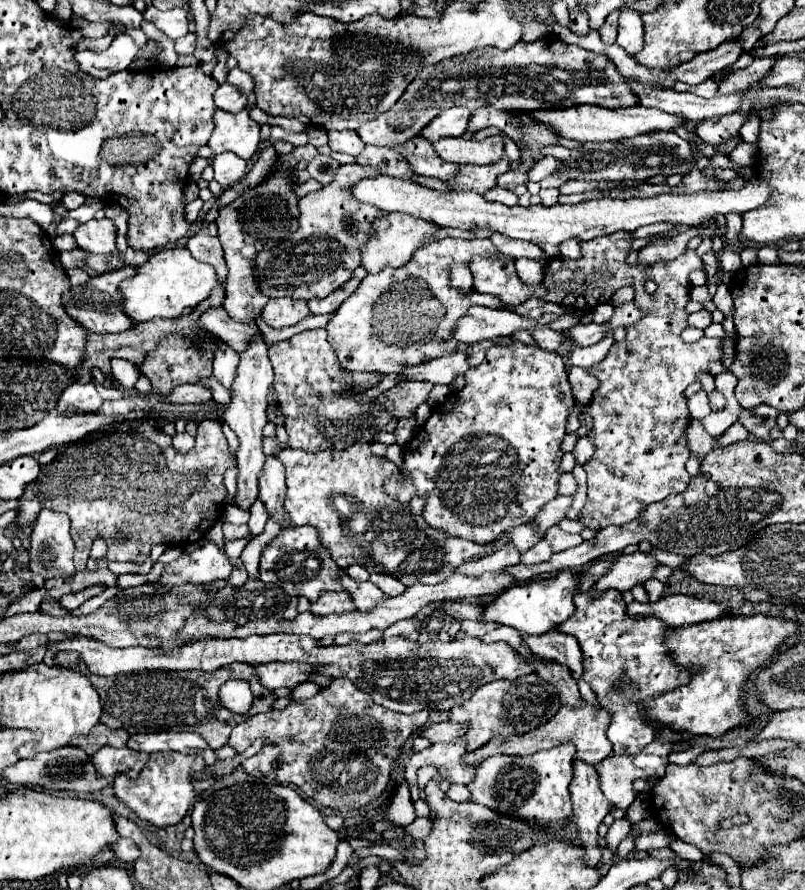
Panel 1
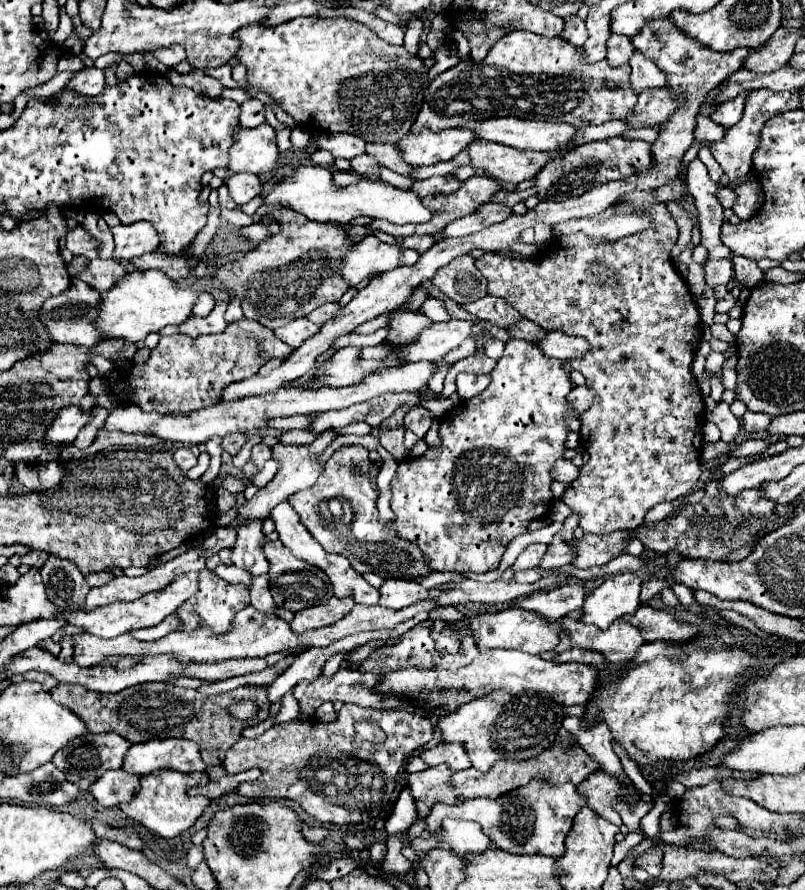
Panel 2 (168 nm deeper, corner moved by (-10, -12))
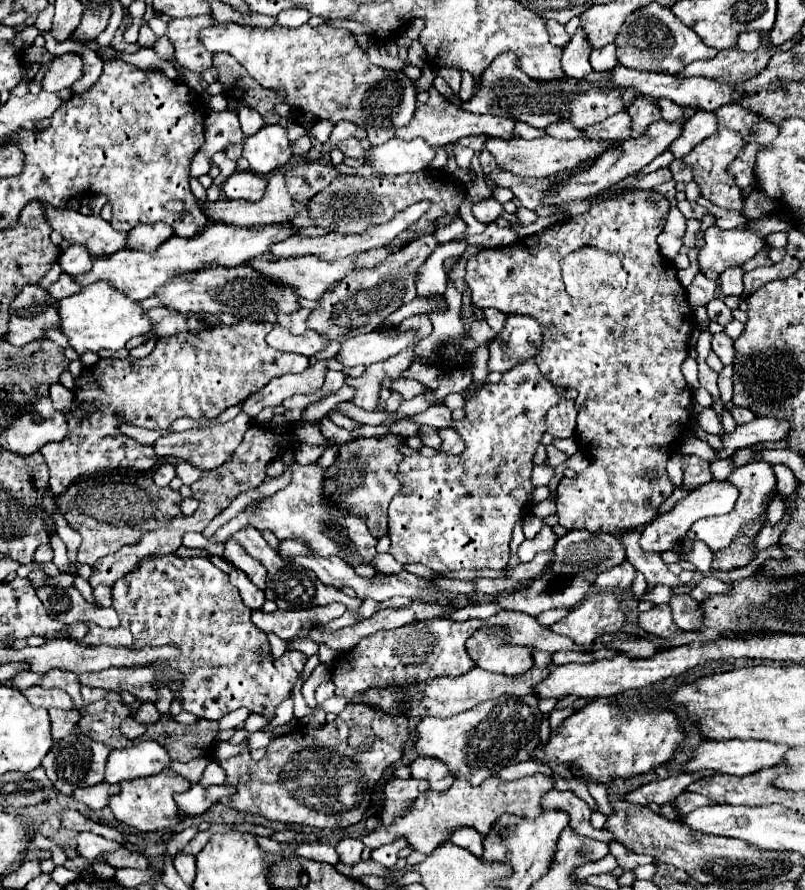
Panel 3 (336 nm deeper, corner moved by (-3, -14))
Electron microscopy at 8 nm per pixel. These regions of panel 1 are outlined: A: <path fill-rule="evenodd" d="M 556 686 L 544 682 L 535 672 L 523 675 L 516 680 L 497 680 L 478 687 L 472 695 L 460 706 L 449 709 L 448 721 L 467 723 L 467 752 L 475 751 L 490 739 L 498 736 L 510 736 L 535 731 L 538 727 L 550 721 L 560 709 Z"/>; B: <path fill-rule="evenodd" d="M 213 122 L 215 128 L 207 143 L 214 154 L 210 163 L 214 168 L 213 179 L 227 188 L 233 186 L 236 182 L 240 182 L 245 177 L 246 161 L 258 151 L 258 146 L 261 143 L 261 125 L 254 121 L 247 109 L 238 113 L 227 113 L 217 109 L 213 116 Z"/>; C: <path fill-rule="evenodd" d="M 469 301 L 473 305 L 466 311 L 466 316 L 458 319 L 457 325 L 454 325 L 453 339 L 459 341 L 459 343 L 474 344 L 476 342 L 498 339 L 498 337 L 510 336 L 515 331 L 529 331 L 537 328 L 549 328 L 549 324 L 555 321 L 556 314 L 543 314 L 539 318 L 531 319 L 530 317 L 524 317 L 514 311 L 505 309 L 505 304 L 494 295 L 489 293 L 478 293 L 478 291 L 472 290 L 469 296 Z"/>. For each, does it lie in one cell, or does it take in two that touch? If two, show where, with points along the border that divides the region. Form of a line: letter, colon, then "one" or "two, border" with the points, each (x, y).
A: one
B: two, border (214, 156), (220, 152), (230, 151), (246, 160)
C: two, border (473, 305), (481, 304), (493, 308), (504, 308)

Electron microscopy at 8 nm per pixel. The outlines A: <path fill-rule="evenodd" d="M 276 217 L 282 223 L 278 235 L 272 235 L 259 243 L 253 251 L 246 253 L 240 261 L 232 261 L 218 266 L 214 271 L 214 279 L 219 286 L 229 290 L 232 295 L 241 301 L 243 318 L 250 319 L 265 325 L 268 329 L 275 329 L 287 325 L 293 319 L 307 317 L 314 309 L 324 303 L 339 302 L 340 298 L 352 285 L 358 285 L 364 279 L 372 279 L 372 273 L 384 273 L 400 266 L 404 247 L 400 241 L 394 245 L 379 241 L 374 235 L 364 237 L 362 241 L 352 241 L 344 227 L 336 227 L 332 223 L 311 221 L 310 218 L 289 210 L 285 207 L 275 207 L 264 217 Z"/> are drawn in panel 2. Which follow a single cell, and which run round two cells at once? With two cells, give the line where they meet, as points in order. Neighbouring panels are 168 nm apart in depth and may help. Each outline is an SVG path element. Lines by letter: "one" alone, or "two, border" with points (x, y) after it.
A: two, border (356, 242), (344, 255), (343, 263), (339, 269), (339, 273), (350, 286)

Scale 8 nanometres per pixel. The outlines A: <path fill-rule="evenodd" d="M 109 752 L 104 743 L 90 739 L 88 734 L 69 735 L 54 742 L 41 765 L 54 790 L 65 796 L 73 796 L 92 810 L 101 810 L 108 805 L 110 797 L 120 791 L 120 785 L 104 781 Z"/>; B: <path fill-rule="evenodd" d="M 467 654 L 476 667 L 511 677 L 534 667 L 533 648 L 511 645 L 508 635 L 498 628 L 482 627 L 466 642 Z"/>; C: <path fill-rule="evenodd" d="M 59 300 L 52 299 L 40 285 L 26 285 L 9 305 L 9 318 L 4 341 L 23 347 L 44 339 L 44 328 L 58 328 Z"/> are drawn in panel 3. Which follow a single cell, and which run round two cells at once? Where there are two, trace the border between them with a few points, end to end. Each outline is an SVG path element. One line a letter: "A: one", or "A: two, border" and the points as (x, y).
A: two, border (103, 781), (87, 786), (79, 786), (72, 795)
B: one
C: one

